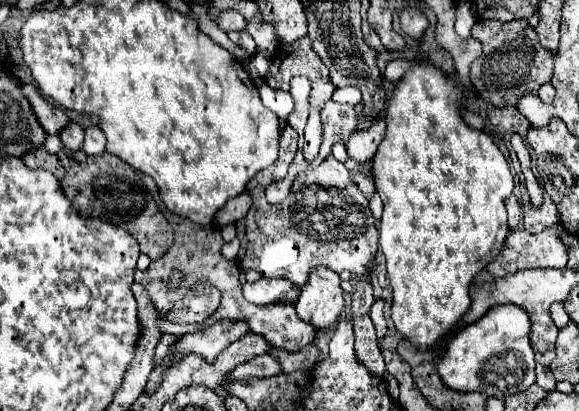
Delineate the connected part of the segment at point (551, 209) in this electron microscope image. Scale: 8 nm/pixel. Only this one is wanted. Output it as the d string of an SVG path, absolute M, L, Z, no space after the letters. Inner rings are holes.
M518 172L520 176L520 190L522 190L522 222L524 228L528 232L542 232L546 228L550 228L552 224L558 222L558 210L556 204L546 196L542 206L532 206L528 192L526 192L526 184L524 184L524 176Z

